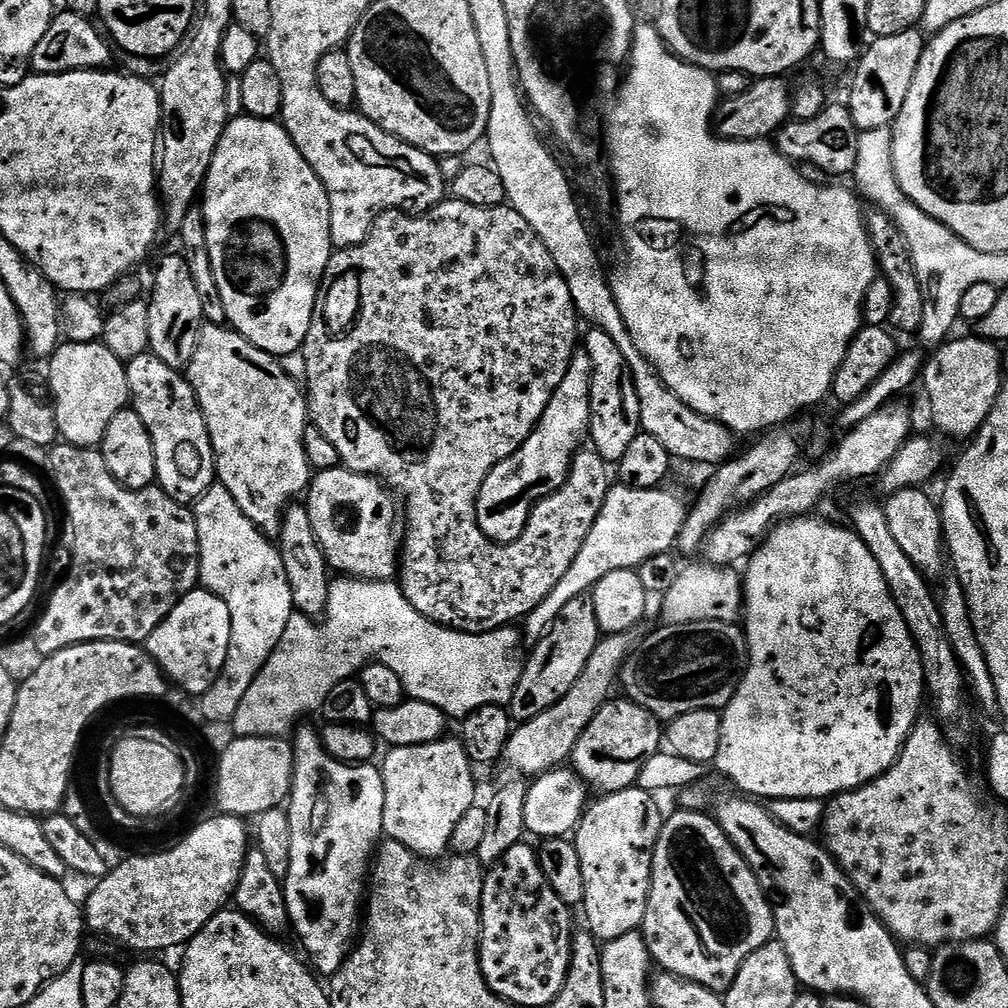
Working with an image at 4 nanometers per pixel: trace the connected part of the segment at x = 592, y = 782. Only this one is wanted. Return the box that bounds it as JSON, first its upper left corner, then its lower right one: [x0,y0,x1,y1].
[571,699,662,794]

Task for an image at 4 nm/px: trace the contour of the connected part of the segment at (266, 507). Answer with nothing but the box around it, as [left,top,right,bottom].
[186,323,314,538]

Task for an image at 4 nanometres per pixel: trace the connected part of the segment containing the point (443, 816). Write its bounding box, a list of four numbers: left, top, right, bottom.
[379,738,477,858]

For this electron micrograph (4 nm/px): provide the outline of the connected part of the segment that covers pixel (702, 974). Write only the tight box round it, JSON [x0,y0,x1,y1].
[642,810,773,994]

